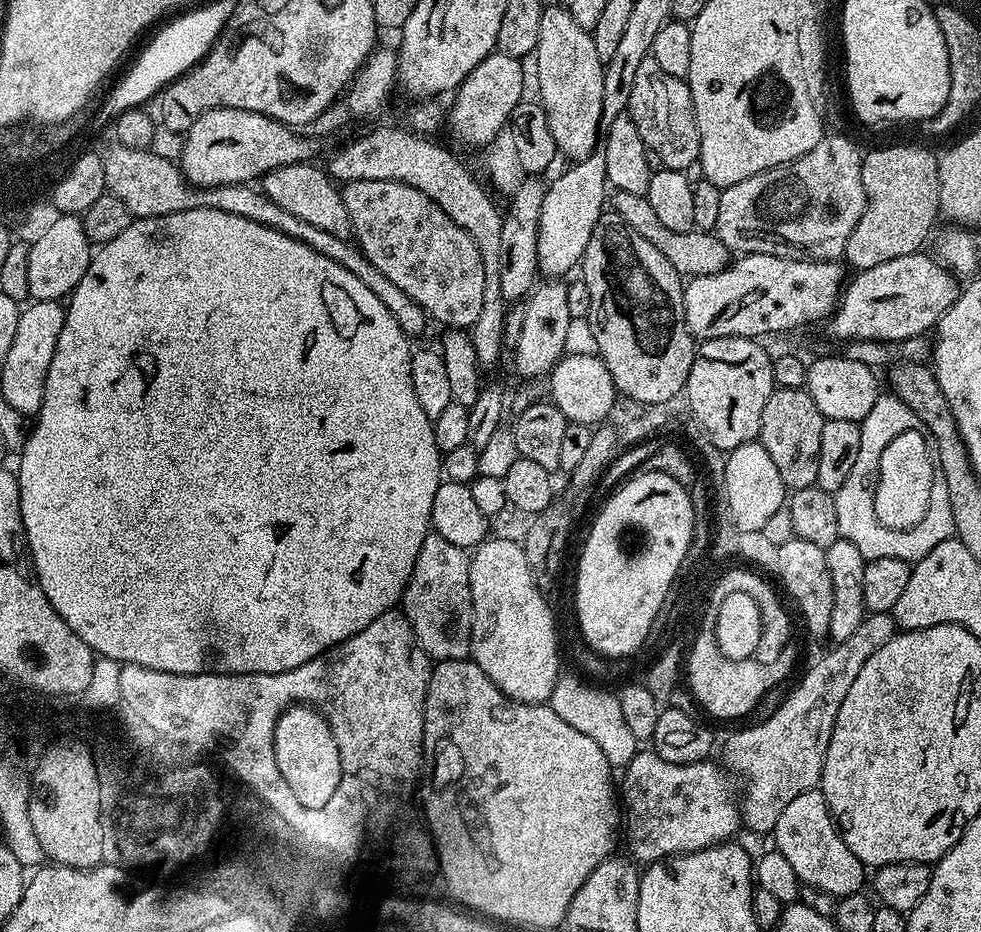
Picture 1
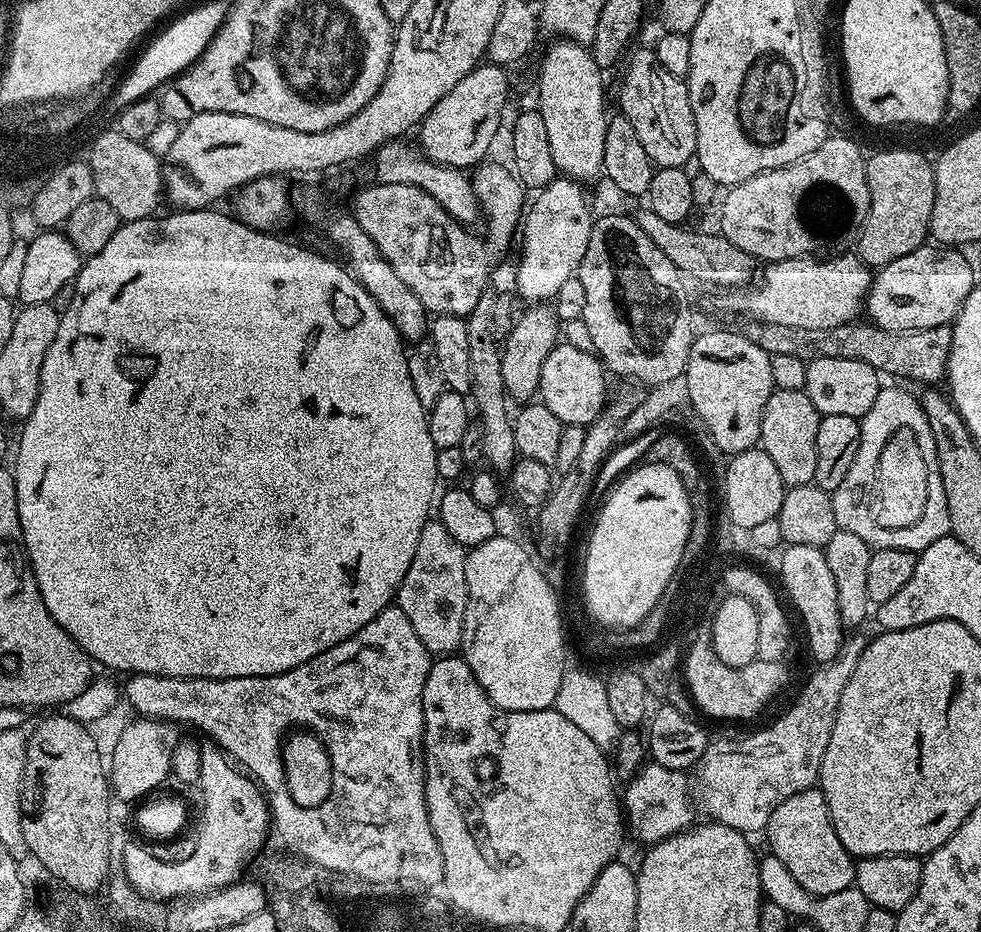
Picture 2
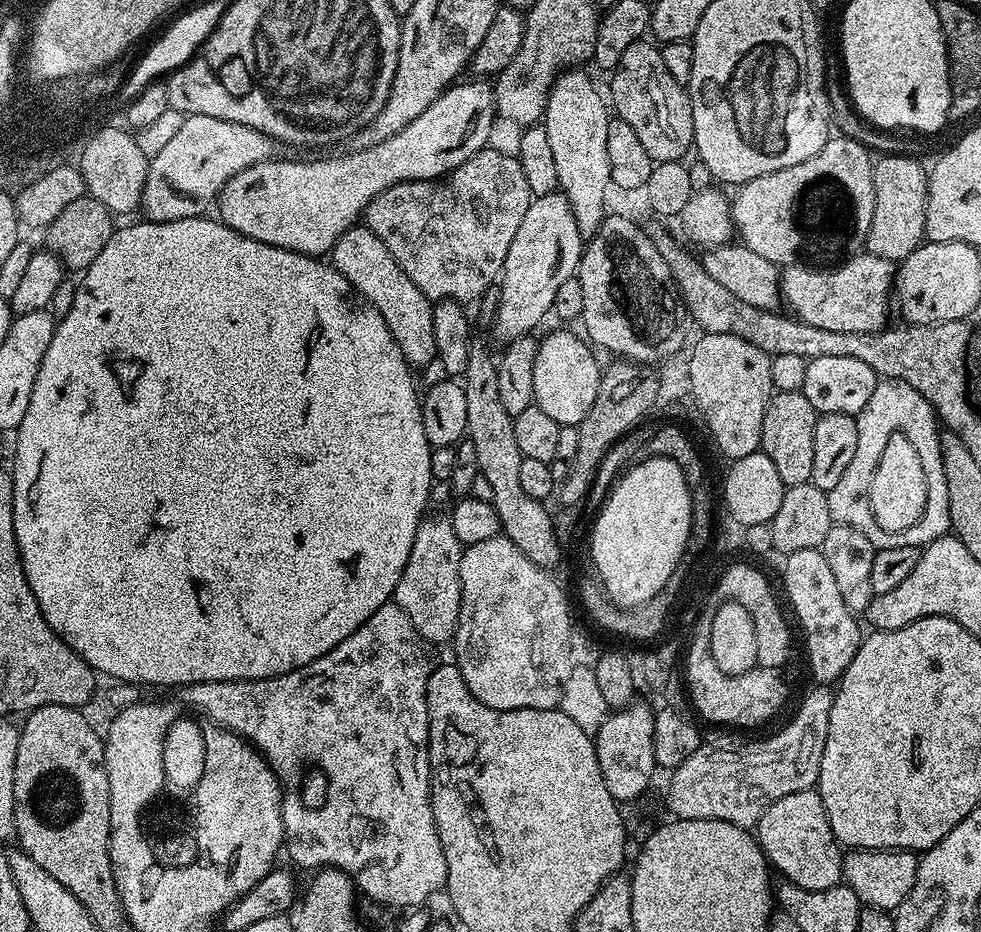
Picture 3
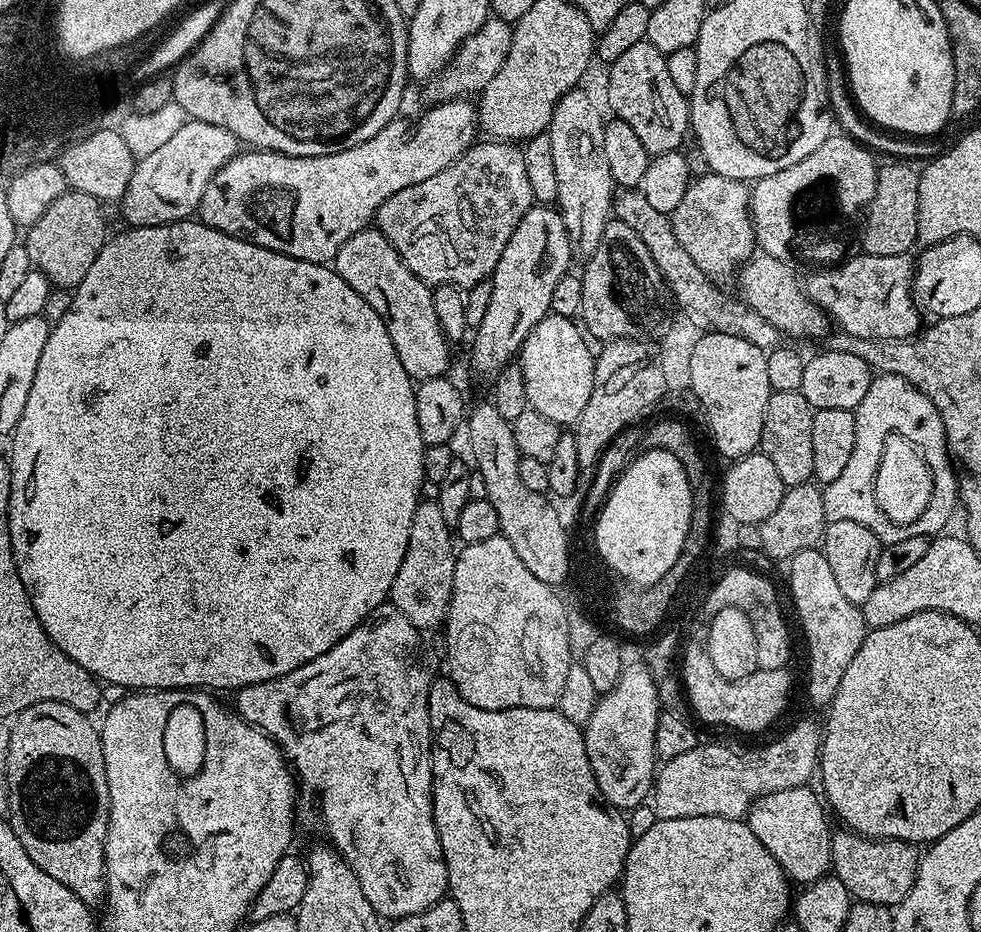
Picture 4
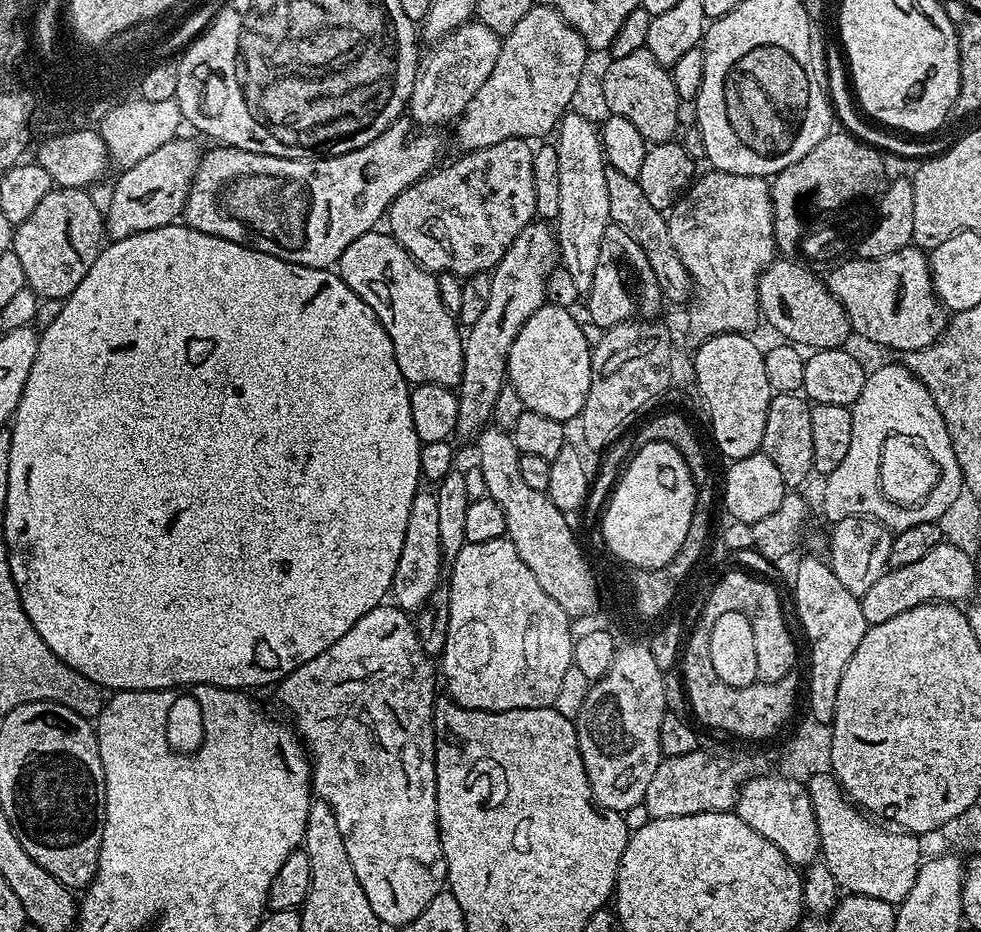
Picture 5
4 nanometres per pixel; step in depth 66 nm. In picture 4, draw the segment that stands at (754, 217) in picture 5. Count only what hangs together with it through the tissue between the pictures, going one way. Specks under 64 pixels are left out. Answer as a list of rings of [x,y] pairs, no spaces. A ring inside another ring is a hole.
[[[715,174],[697,176],[691,181],[682,194],[682,202],[670,213],[670,219],[674,226],[674,234],[678,242],[682,242],[682,250],[694,258],[698,270],[702,270],[707,276],[721,278],[737,271],[740,265],[751,260],[757,251],[756,231],[752,225],[752,193],[749,185],[743,180],[726,178]]]

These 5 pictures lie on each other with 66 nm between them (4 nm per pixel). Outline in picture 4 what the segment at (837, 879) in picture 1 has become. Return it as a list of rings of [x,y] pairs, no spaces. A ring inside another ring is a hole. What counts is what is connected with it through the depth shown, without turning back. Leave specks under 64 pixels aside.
[[[811,787],[774,790],[760,796],[752,803],[746,823],[750,830],[774,854],[776,861],[784,868],[784,875],[797,885],[807,886],[823,876],[829,875],[832,868],[832,833],[828,828],[826,804],[819,795],[811,792]]]

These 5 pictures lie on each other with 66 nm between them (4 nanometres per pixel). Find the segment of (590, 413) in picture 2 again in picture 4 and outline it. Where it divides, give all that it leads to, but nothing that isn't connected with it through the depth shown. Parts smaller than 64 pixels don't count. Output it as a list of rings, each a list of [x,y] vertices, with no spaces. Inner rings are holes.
[[[549,314],[534,326],[534,330],[530,330],[519,350],[518,363],[522,378],[526,378],[528,407],[550,418],[550,422],[561,426],[575,425],[582,410],[586,410],[590,390],[594,390],[596,365],[594,352],[588,349],[587,342],[581,325],[575,319]]]

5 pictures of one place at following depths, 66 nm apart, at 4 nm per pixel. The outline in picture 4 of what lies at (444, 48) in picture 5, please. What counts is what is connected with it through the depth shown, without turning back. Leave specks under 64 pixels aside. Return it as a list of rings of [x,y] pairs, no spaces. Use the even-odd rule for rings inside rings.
[[[489,18],[477,32],[470,34],[470,38],[466,38],[466,42],[462,42],[462,46],[456,49],[448,65],[423,85],[427,103],[446,104],[450,100],[472,98],[483,92],[490,78],[494,78],[494,74],[502,70],[502,62],[506,62],[506,54],[512,41],[512,30],[513,25],[509,21]]]

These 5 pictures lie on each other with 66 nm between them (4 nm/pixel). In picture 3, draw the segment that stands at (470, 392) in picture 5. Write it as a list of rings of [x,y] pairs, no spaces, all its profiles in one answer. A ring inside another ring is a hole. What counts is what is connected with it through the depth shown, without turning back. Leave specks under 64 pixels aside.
[[[557,190],[545,196],[535,197],[522,217],[514,242],[506,254],[504,271],[498,277],[498,299],[494,304],[496,332],[504,342],[535,333],[544,315],[552,312],[554,294],[562,282],[573,279],[580,266],[580,253],[585,241],[574,222],[570,202]]]

